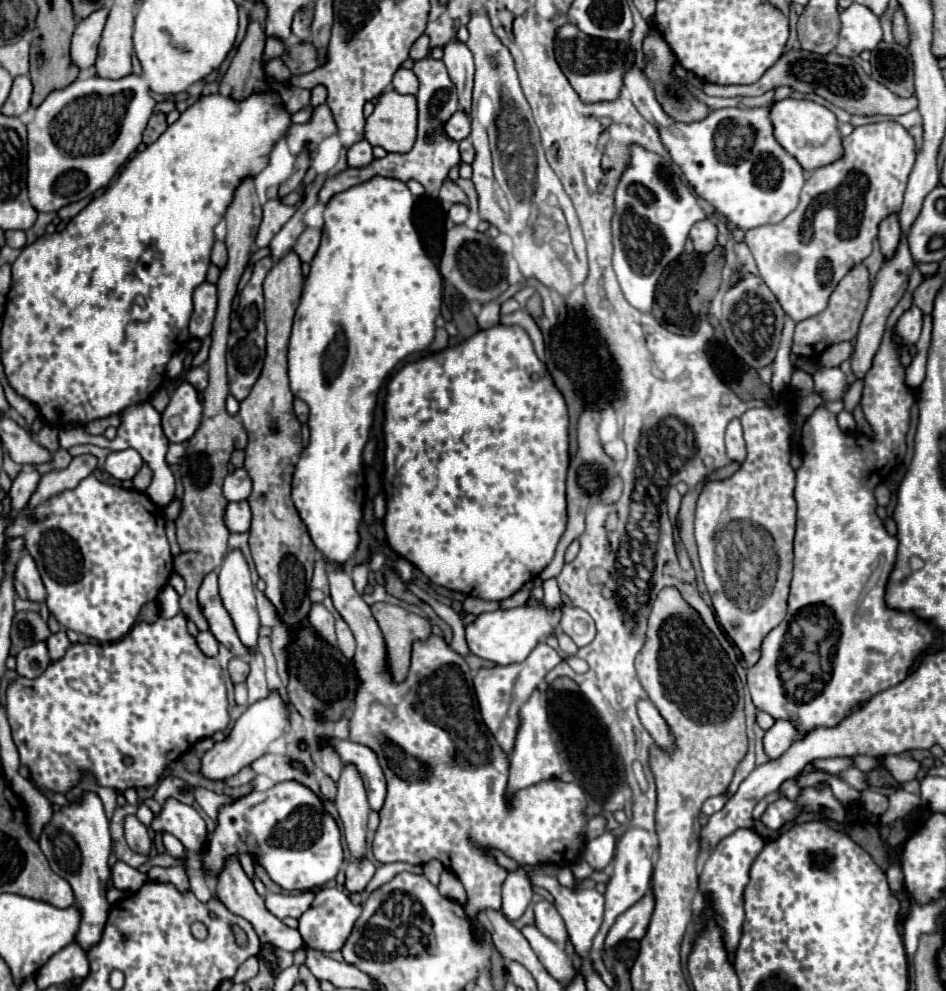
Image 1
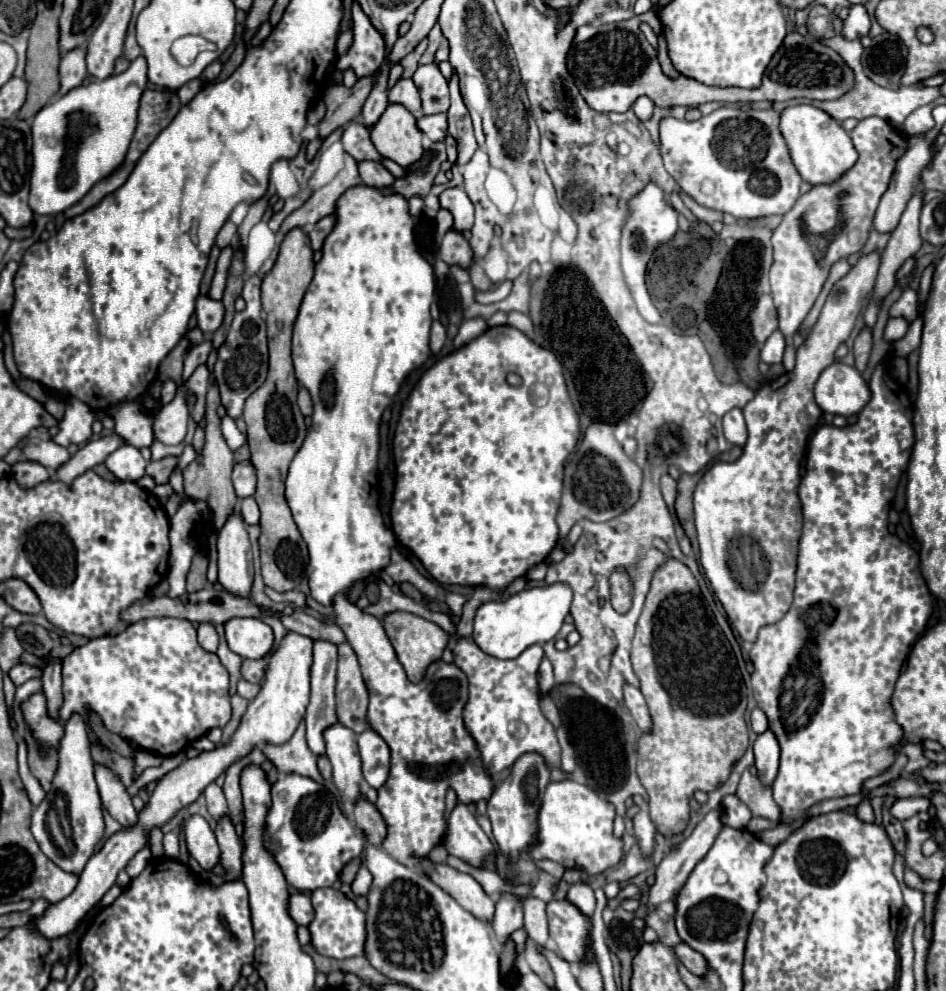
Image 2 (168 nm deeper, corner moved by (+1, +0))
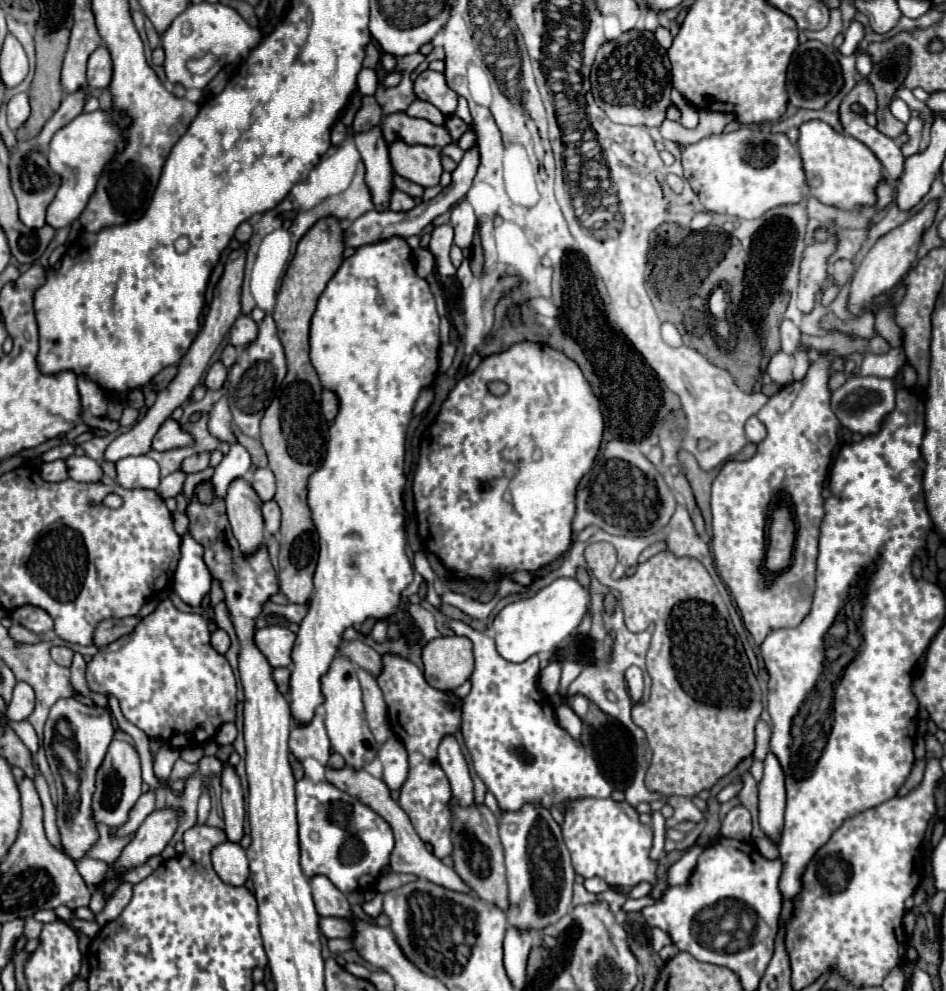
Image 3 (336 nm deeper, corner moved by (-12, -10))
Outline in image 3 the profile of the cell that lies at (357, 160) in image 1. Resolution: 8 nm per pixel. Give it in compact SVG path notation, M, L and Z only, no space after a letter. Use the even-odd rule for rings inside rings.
M393 189L391 191L391 201L389 201L389 209L391 211L409 211L415 207L415 201L411 195L399 191L399 189Z

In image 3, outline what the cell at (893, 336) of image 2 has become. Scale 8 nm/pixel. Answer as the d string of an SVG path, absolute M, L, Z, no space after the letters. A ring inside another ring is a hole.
M903 347L897 349L889 349L883 355L875 355L875 353L867 353L861 365L861 375L873 375L873 377L887 377L893 379L897 375L897 371L905 365L907 357Z

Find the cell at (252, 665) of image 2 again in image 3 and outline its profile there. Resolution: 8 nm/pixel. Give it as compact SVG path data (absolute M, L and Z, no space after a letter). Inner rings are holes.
M287 667L273 669L273 681L277 683L279 693L283 693L283 695L289 693L289 669Z

